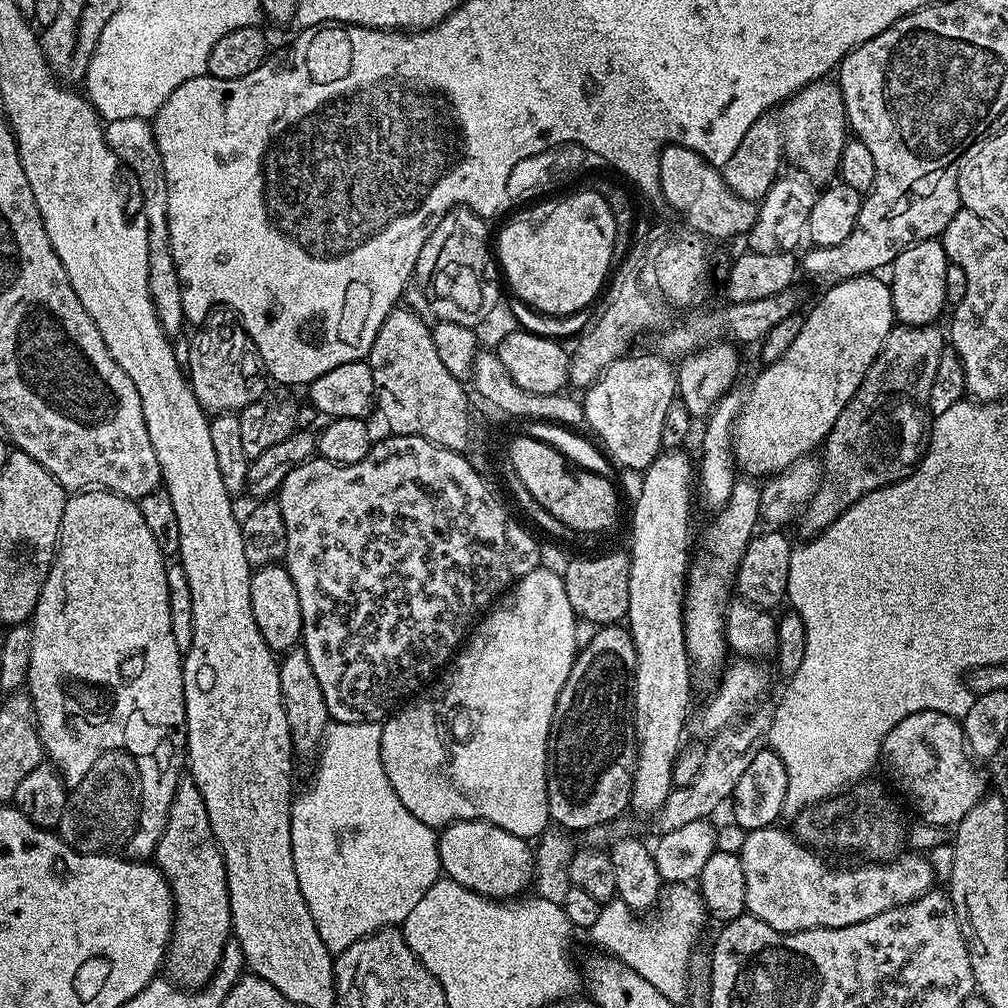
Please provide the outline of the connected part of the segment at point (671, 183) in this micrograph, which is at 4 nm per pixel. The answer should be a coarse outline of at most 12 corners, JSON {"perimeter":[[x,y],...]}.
{"perimeter":[[680,148],[685,172],[659,173],[665,202],[713,241],[747,234],[757,201]]}

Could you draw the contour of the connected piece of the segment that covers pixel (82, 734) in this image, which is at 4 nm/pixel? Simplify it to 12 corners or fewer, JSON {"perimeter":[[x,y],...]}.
{"perimeter":[[137,501],[64,502],[26,691],[65,785],[140,772],[132,858],[186,764],[169,565]]}

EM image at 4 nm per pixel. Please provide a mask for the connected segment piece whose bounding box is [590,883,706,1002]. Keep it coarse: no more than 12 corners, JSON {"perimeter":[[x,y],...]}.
{"perimeter":[[669,883],[643,919],[619,898],[590,929],[607,955],[680,1002],[706,909]]}

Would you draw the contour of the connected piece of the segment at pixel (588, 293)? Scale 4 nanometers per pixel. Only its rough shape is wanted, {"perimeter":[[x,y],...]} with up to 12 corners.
{"perimeter":[[576,192],[542,226],[505,223],[500,264],[550,316],[587,309],[613,267],[614,214]]}

